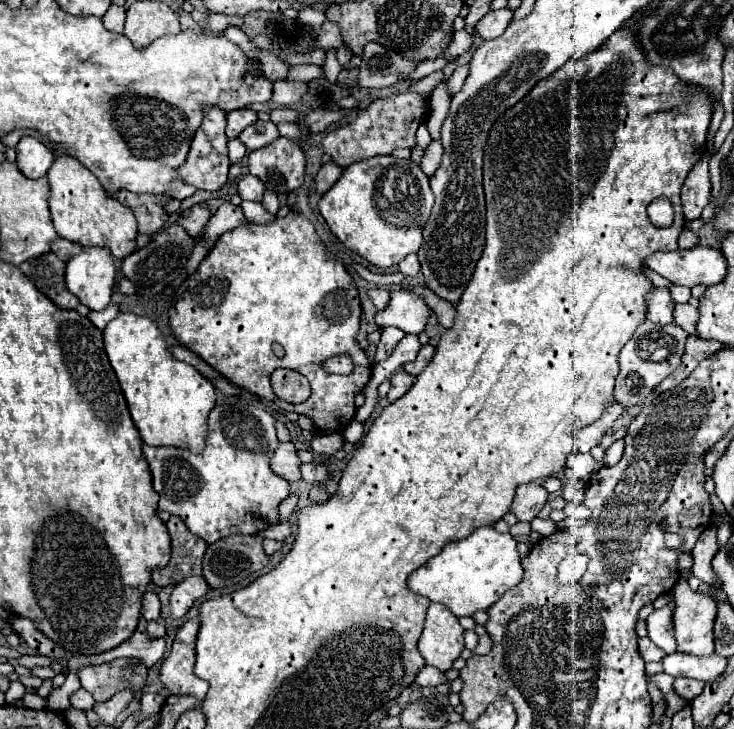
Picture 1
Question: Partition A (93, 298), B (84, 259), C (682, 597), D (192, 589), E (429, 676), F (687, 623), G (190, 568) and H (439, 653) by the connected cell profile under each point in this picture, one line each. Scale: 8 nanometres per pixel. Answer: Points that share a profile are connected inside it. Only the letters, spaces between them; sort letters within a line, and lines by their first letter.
A B
C F
D
E
G
H

